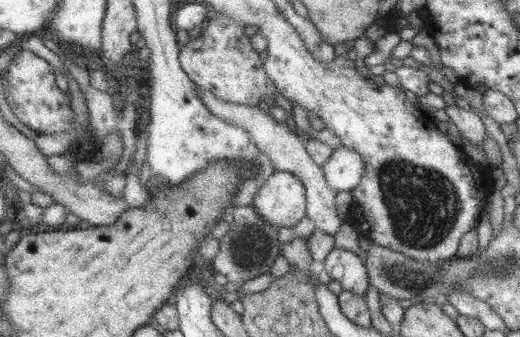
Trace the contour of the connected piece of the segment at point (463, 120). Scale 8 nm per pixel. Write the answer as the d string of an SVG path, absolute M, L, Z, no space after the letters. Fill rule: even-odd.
M453 104L445 105L444 111L449 117L449 120L454 123L460 137L466 140L467 143L474 145L474 147L482 148L486 132L482 121L472 109L463 109Z

